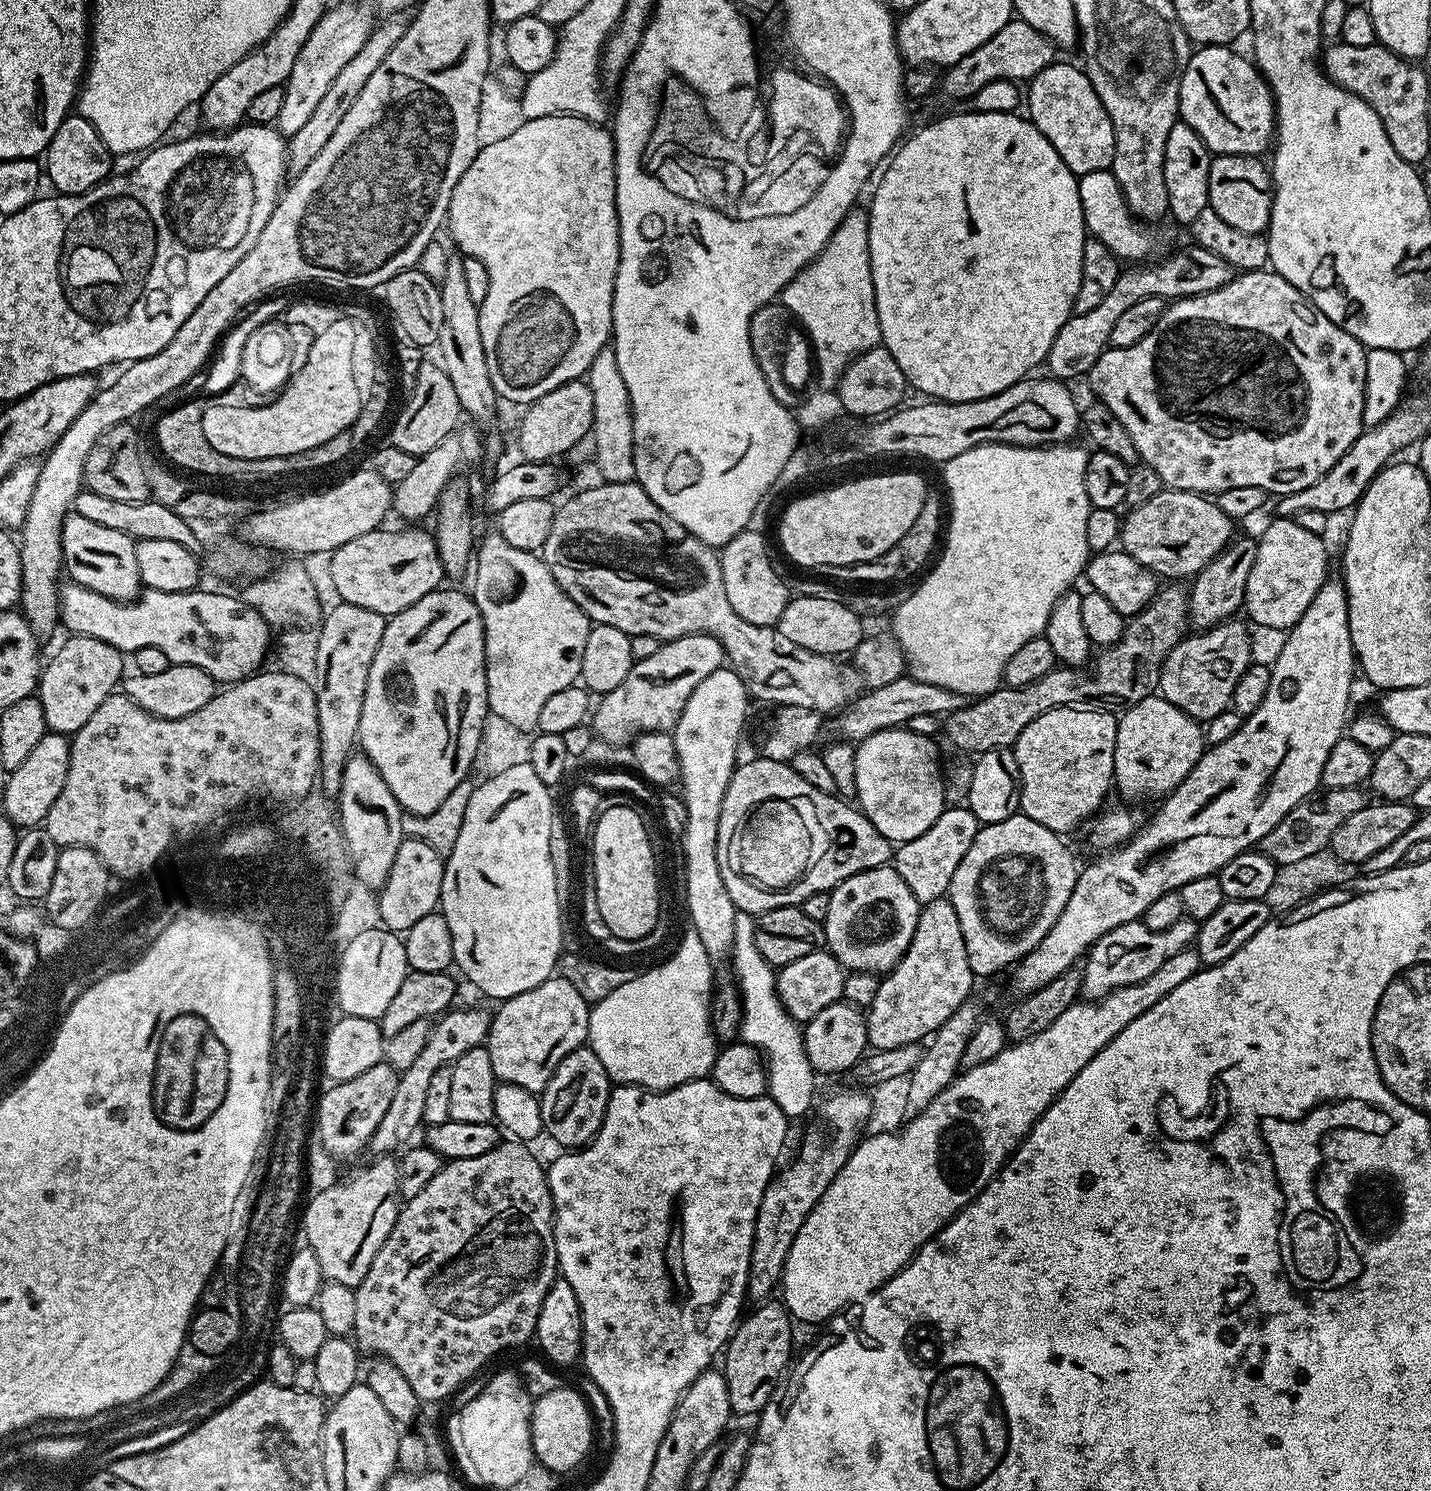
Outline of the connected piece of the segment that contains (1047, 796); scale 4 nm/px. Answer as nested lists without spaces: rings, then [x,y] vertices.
[[[1096,706],[1055,708],[1034,718],[1034,722],[1018,734],[1014,745],[1020,767],[1020,812],[1057,834],[1072,832],[1079,824],[1087,825],[1105,807],[1108,788],[1110,792],[1114,784],[1117,723],[1117,717],[1111,711]]]

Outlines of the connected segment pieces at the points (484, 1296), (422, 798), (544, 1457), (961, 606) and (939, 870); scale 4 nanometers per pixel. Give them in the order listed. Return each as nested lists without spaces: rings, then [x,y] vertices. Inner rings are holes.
[[[501,1142],[494,1150],[478,1154],[478,1158],[448,1160],[440,1172],[434,1174],[434,1178],[430,1178],[430,1182],[426,1182],[426,1186],[401,1207],[396,1225],[390,1230],[386,1242],[382,1242],[378,1254],[374,1254],[370,1270],[366,1270],[366,1278],[362,1278],[354,1290],[358,1302],[354,1313],[354,1340],[359,1351],[364,1354],[377,1352],[377,1357],[398,1366],[406,1382],[410,1382],[410,1390],[414,1390],[422,1402],[446,1399],[451,1392],[458,1391],[491,1356],[498,1355],[503,1348],[516,1348],[535,1337],[538,1310],[542,1310],[542,1298],[546,1298],[550,1286],[558,1279],[558,1265],[552,1229],[552,1195],[548,1189],[546,1168],[536,1161],[535,1154],[528,1148],[531,1147],[520,1142]]]
[[[441,586],[434,592],[419,598],[412,606],[407,606],[396,616],[391,617],[382,634],[382,642],[378,642],[378,650],[374,654],[374,662],[370,662],[370,678],[366,678],[366,694],[362,702],[362,714],[356,731],[358,742],[363,753],[369,756],[382,778],[386,778],[386,784],[394,794],[394,798],[400,803],[405,813],[414,815],[428,815],[441,806],[449,797],[450,792],[469,773],[473,771],[478,750],[479,738],[482,735],[483,722],[489,714],[488,695],[486,694],[486,666],[484,665],[484,622],[482,614],[475,600],[467,591],[459,592],[456,586]]]
[[[561,1386],[550,1390],[544,1397],[538,1397],[530,1408],[532,1421],[532,1453],[536,1455],[541,1469],[549,1468],[552,1472],[568,1472],[576,1468],[588,1456],[592,1448],[592,1416],[588,1413],[588,1404],[572,1388]]]
[[[1076,442],[1063,444],[1046,444],[1038,448],[1019,448],[1013,444],[983,444],[974,446],[974,450],[966,450],[966,454],[958,454],[958,458],[943,461],[944,484],[948,487],[948,500],[952,503],[952,521],[946,524],[946,539],[942,551],[935,561],[936,568],[927,569],[928,577],[908,593],[906,602],[898,606],[891,617],[890,631],[899,642],[904,652],[907,675],[918,682],[928,682],[933,686],[942,686],[942,690],[954,690],[965,698],[983,698],[989,692],[1001,687],[1006,670],[1006,662],[1020,649],[1030,642],[1030,638],[1043,636],[1047,619],[1055,603],[1073,587],[1076,579],[1085,575],[1090,559],[1086,542],[1086,518],[1090,505],[1086,498],[1086,462],[1090,452],[1087,448],[1079,448]]]
[[[948,806],[944,813],[926,830],[926,834],[918,834],[918,838],[905,840],[895,849],[894,867],[897,874],[910,886],[910,894],[922,906],[943,900],[948,896],[948,887],[954,878],[954,870],[958,870],[958,862],[970,850],[974,838],[981,830],[981,822],[966,806]]]

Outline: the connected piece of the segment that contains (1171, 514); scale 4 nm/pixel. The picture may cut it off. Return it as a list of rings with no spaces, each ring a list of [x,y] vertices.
[[[1169,488],[1154,494],[1148,500],[1143,500],[1129,512],[1132,513],[1123,517],[1120,530],[1119,543],[1122,545],[1123,551],[1128,552],[1130,558],[1137,560],[1143,568],[1149,568],[1151,572],[1156,573],[1157,577],[1167,578],[1172,582],[1183,581],[1185,579],[1183,576],[1195,578],[1215,556],[1220,555],[1234,540],[1234,535],[1232,536],[1234,521],[1226,514],[1222,514],[1215,499],[1199,492],[1183,492],[1177,488]]]

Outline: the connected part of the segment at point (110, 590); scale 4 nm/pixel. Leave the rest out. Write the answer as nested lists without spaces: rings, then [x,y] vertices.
[[[70,514],[62,526],[64,568],[73,581],[102,594],[111,600],[131,602],[141,595],[142,583],[138,568],[137,541],[122,530],[92,522],[77,514]]]

